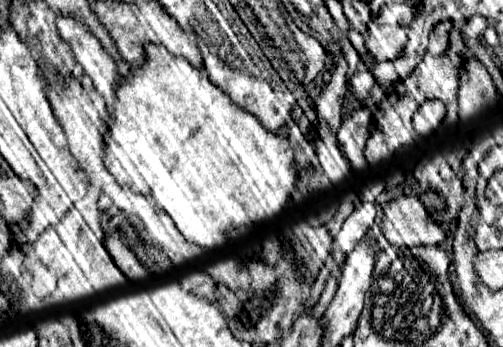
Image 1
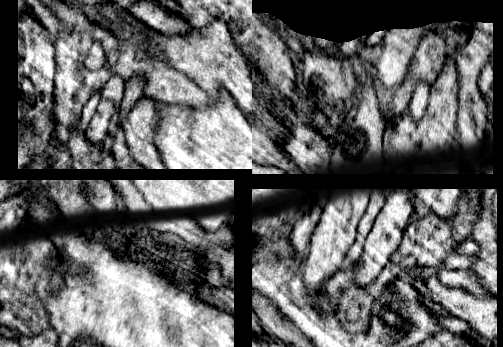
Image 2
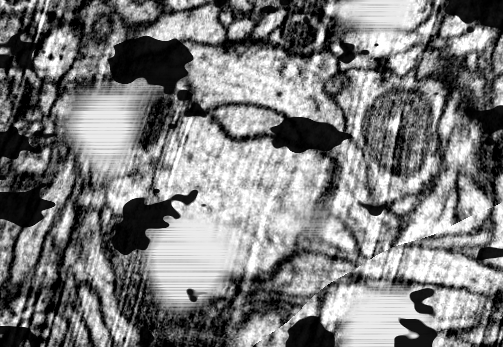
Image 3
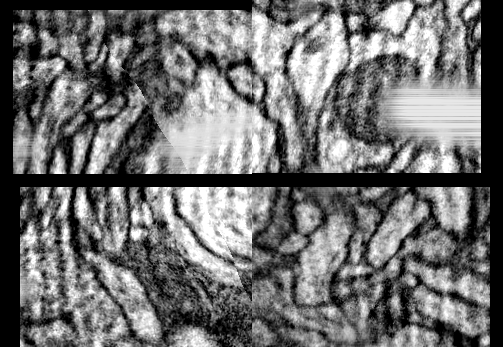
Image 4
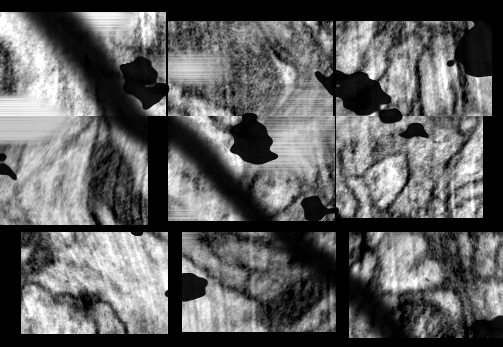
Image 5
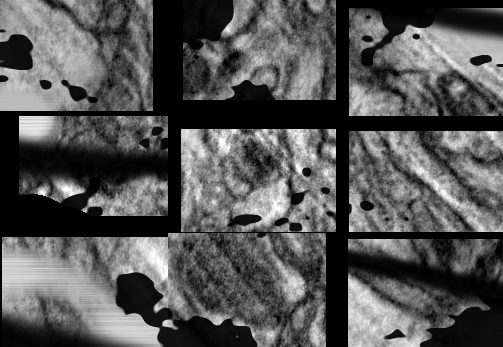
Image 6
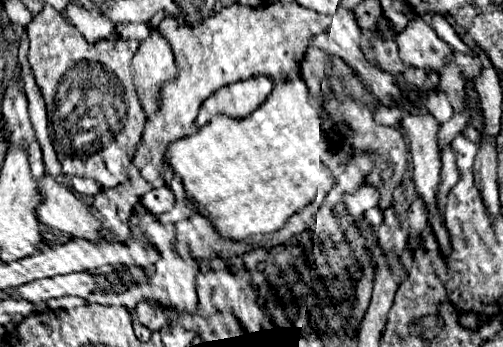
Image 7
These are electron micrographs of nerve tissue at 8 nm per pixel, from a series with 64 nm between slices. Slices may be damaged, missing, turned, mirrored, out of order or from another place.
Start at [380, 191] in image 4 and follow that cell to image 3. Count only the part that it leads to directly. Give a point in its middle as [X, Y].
[404, 207]

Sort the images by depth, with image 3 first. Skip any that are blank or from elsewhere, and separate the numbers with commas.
3, 7, 4, 2, 6, 1, 5

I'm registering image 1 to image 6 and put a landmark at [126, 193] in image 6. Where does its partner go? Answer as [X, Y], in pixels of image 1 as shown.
[430, 339]

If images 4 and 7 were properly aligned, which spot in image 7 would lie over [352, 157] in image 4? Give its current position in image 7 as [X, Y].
[102, 171]

